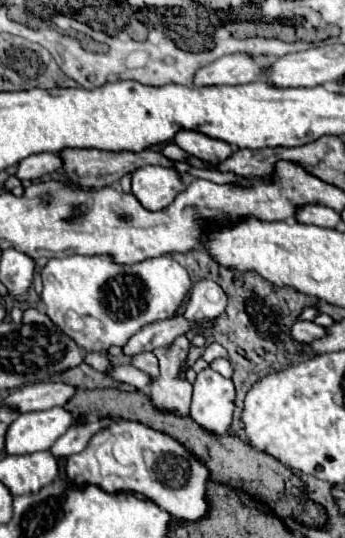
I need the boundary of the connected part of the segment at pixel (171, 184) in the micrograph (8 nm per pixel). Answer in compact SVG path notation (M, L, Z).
M143 166L131 176L131 192L145 210L163 210L185 188L181 174L163 166Z

